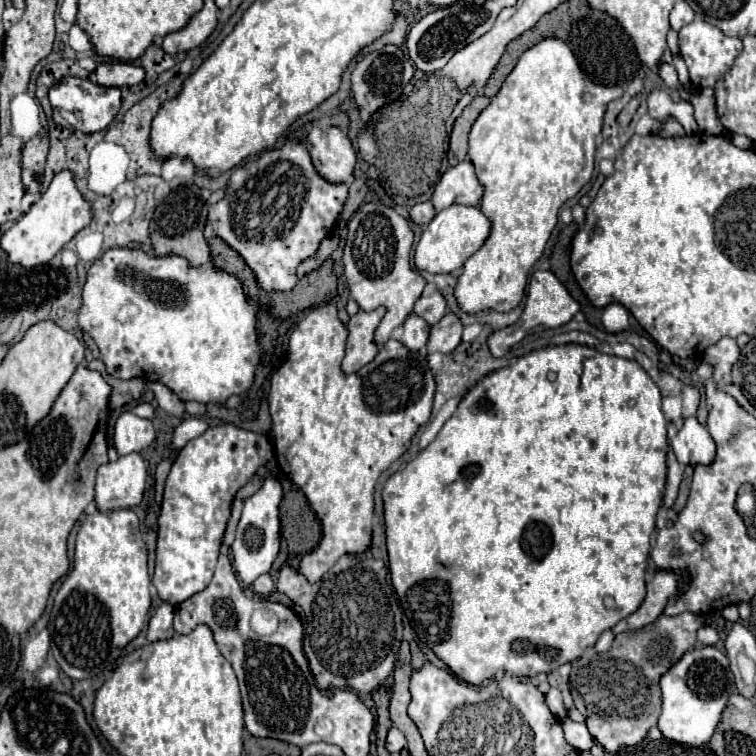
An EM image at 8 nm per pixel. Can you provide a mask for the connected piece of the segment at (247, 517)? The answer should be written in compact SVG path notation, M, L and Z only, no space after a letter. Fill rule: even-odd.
M266 478L264 486L244 502L242 518L236 530L236 540L232 544L234 566L240 580L250 586L260 574L266 574L280 549L280 520L278 520L278 506L282 500L282 486L276 478Z

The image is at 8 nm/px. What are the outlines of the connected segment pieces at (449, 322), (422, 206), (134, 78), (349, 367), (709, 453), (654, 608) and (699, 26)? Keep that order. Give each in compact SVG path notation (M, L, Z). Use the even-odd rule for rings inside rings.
M452 312L444 314L442 320L430 328L428 352L450 354L460 344L462 330L464 330L464 326L456 314L452 314Z
M420 202L420 204L412 206L412 210L410 210L412 222L416 222L420 226L428 226L434 216L436 216L436 210L434 210L432 202Z
M114 62L114 64L98 64L96 72L94 72L94 80L100 86L134 86L140 84L144 80L146 72L142 66L134 66L128 62Z
M378 308L372 312L358 312L350 318L348 324L348 346L346 346L346 356L342 362L342 372L354 374L362 366L374 360L378 354L378 344L374 342L374 332L386 314L386 308Z
M694 416L684 420L684 426L670 444L678 462L684 466L710 466L714 462L716 444L710 432L702 424L698 424Z
M656 572L654 578L646 584L646 598L640 604L640 608L634 614L630 614L628 618L620 620L612 628L612 632L620 634L620 632L626 632L626 630L638 630L638 628L644 628L644 626L652 624L662 614L668 598L678 592L678 588L680 588L678 574Z
M696 18L694 22L686 24L680 30L680 56L684 58L688 70L690 70L690 82L694 88L706 88L714 86L734 64L734 58L742 50L742 42L738 38L726 36L722 30L714 28L702 18Z

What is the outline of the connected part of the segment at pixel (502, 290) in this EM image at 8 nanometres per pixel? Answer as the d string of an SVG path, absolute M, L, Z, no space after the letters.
M544 38L520 56L500 92L482 110L470 130L468 158L474 162L478 180L486 188L480 210L490 218L492 232L482 248L466 260L464 272L458 278L454 296L464 312L476 314L488 308L508 312L520 304L528 272L544 254L546 242L558 222L560 206L592 180L596 138L604 126L606 106L620 96L622 88L592 82L580 68L568 44L560 38Z

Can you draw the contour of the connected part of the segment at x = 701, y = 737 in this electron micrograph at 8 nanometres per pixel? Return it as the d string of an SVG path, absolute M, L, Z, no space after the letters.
M696 646L694 650L686 652L666 674L662 674L662 712L658 718L658 728L666 738L688 746L702 746L712 738L722 708L732 694L728 664L730 662L716 646Z

